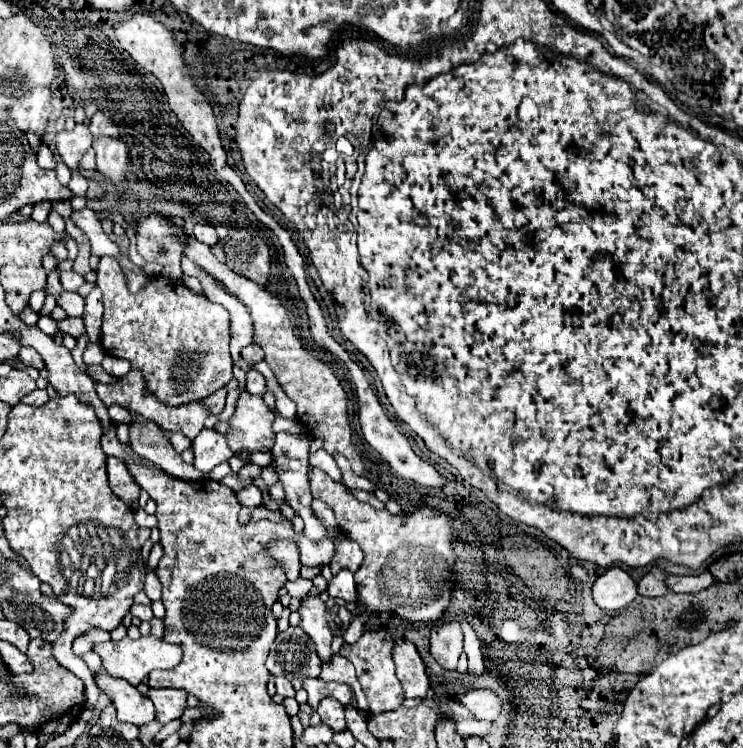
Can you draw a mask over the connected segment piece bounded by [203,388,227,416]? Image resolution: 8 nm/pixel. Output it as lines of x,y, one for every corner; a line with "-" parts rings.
221,388
219,392
215,392
215,394
211,394
211,396
207,396
205,400
203,400
203,404
209,408
209,412
211,414
219,414
223,408
225,408
225,398
227,398
227,388

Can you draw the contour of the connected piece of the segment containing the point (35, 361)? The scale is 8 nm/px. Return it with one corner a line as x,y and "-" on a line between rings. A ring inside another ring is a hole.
21,348
19,354
17,354
17,358
19,358
25,366
31,366
31,368
37,368
37,370
43,370
43,368
45,368
41,356
39,356
33,348

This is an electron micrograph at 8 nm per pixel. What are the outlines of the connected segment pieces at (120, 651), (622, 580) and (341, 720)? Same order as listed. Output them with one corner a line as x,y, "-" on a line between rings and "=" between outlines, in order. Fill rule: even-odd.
125,636
119,642
111,640
111,642
103,642
103,644
95,644
93,652
101,656
101,662
111,676
123,678
133,686
137,686
151,670
173,668
181,660
181,648
177,644
167,644
167,642
163,642
161,638
155,638
155,636
141,636
139,640
131,640
131,638
=
617,566
609,568
593,582
593,600
605,612
617,612
625,608
635,600
635,596
637,582
=
323,698
317,708
317,714
321,716
323,724
331,726
333,732
345,730
345,708
335,698

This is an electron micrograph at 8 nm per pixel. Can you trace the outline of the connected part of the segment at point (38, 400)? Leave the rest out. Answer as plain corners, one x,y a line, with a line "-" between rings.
33,390
31,394
27,394
21,402
25,402
25,404
31,404
31,406
41,406
41,404
45,404
49,400
49,396
47,396
47,390

